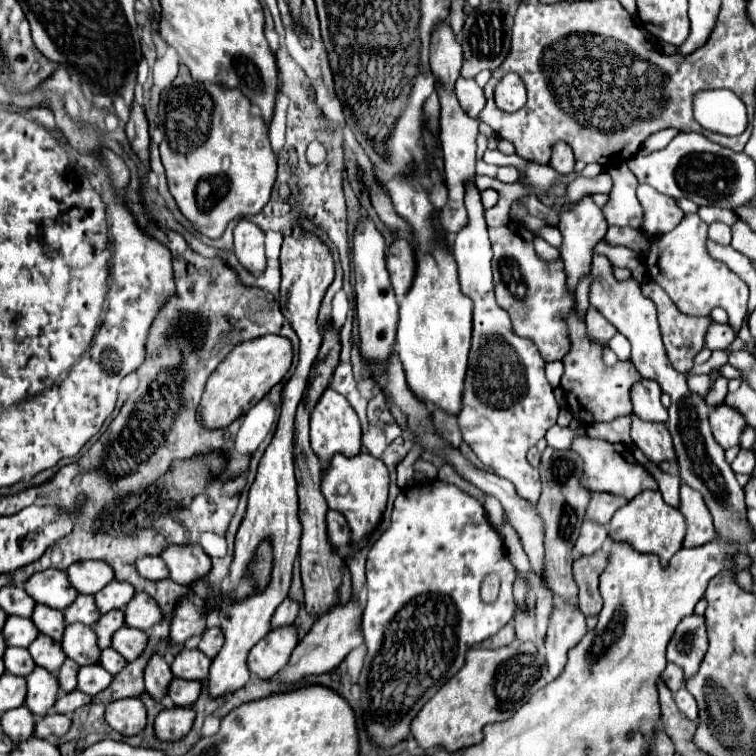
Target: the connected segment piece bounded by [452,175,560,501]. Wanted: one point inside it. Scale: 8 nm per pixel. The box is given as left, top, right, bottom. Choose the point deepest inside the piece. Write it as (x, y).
(507, 404)

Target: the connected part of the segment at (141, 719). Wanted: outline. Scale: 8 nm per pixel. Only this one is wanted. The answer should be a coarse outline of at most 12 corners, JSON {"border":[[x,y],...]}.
{"border":[[120,699],[106,707],[106,723],[122,735],[146,727],[140,699]]}

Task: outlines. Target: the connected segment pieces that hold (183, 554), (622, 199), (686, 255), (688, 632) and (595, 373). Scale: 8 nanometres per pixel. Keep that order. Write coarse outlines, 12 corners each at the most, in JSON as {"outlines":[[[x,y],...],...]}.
{"outlines":[[[170,545],[162,559],[186,587],[204,579],[212,559],[200,545]],[[626,163],[610,167],[614,187],[602,207],[608,225],[640,227],[638,179]],[[698,213],[656,237],[648,277],[690,315],[728,313],[738,334],[748,285],[706,253]],[[688,615],[676,627],[666,659],[686,677],[708,649],[704,617]],[[576,315],[560,387],[578,399],[582,423],[632,413],[642,381],[632,363],[606,367],[602,345]]]}

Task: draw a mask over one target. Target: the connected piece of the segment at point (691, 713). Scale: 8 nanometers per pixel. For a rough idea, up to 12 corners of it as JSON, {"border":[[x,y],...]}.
{"border":[[682,687],[674,693],[678,709],[688,717],[698,717],[696,699]]}

